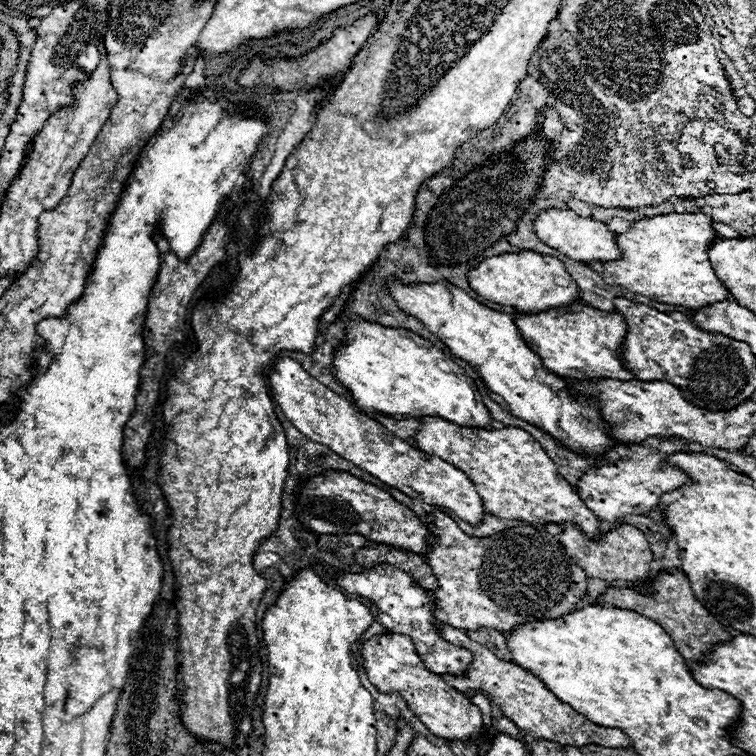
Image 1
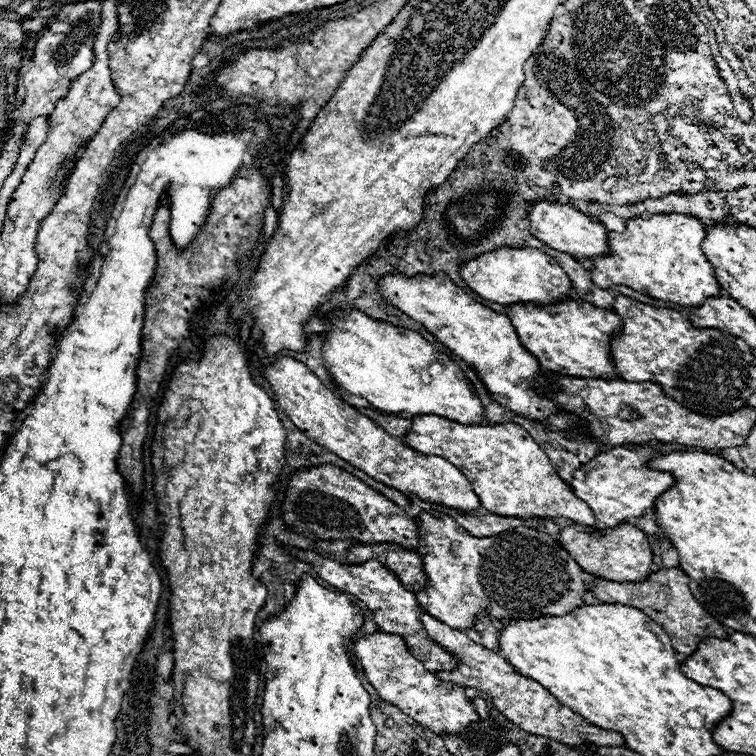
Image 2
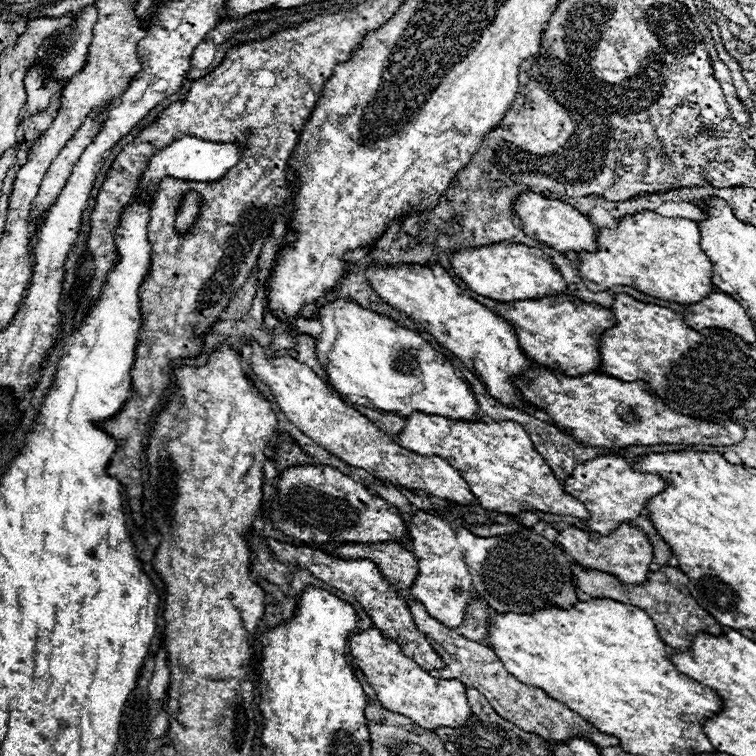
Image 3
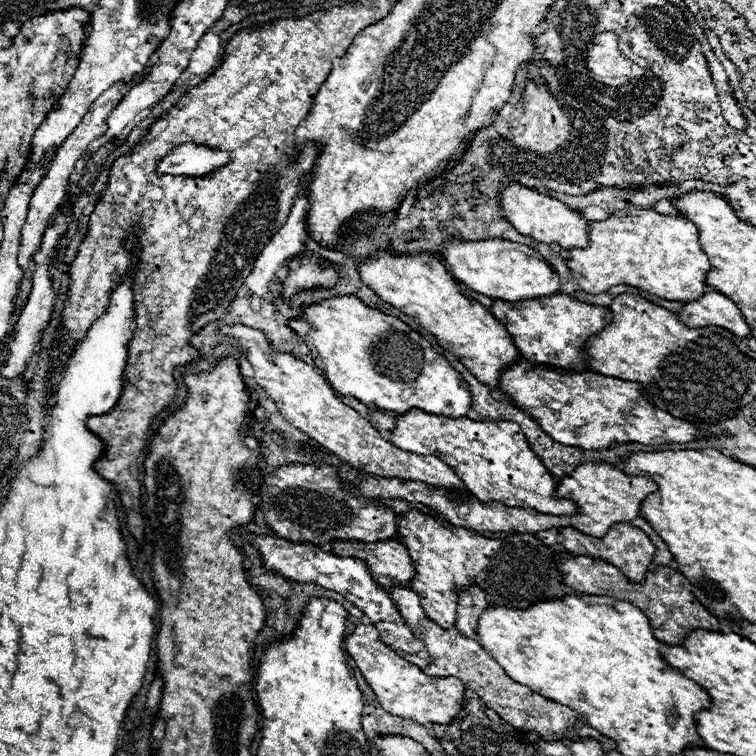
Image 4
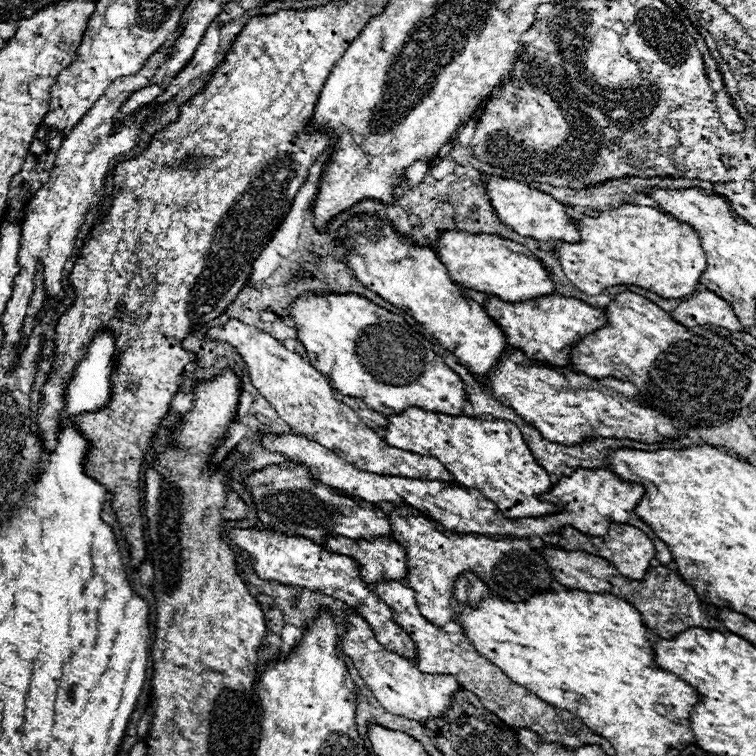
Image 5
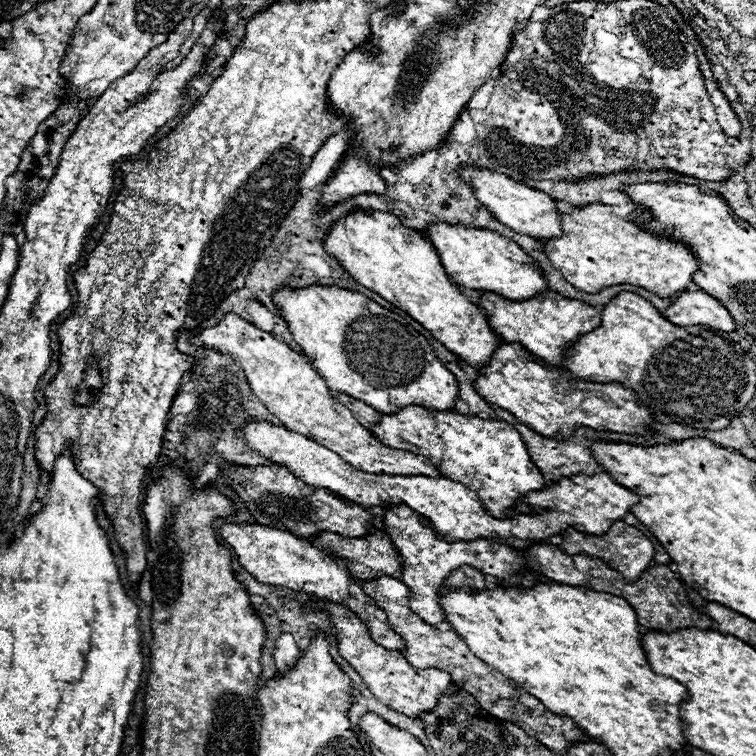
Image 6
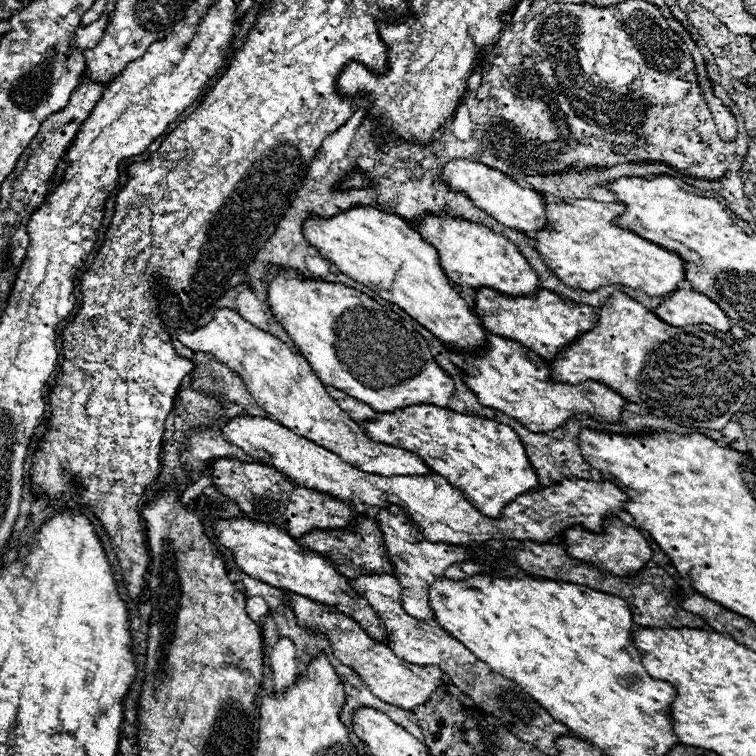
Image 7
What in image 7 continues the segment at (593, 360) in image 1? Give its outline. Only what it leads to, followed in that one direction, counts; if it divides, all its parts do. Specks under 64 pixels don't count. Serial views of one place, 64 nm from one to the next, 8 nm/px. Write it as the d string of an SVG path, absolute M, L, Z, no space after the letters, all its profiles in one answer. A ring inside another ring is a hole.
M476 288L474 294L474 310L482 322L482 326L490 334L504 336L508 340L520 342L534 350L544 360L554 360L562 346L568 346L582 332L588 332L596 326L598 314L592 306L582 306L572 300L564 300L550 290L538 288L532 296L506 296L492 288Z

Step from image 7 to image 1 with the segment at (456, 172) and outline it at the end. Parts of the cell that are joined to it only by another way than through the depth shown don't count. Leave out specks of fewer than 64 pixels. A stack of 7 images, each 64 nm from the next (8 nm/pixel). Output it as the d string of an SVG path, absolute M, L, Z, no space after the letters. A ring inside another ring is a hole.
M548 208L544 212L538 212L538 216L534 220L534 232L544 244L548 244L550 248L554 248L558 252L564 252L566 256L572 256L572 260L606 262L606 260L618 260L620 258L620 250L614 242L616 234L610 232L604 222L578 216L574 210Z

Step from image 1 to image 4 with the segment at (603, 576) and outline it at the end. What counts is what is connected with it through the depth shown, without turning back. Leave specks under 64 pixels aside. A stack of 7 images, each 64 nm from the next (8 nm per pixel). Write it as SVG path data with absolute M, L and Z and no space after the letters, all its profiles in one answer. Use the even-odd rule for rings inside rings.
M614 524L606 536L602 538L594 538L588 534L582 534L576 528L560 528L558 532L558 544L562 544L568 552L572 554L588 554L588 556L596 556L602 560L608 560L608 564L620 568L620 572L624 572L624 576L628 576L628 580L636 580L636 582L644 582L646 570L654 558L654 544L650 542L650 538L640 530L634 528L630 524Z

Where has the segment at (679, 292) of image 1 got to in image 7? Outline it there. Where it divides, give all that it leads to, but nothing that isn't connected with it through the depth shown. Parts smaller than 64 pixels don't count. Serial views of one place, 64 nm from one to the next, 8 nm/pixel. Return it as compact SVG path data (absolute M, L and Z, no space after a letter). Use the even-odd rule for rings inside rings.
M576 198L572 202L546 204L546 226L534 234L536 250L546 268L568 288L592 292L604 284L622 284L648 296L664 296L684 280L682 260L638 234L612 224L624 206L616 202L596 202Z

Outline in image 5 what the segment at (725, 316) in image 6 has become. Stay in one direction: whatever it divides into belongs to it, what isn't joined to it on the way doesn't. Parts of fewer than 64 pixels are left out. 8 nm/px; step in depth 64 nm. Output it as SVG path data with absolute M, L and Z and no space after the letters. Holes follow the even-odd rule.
M694 292L680 300L680 304L670 312L674 322L680 322L686 328L692 326L718 326L728 332L744 332L736 320L728 302L724 302L714 292Z

